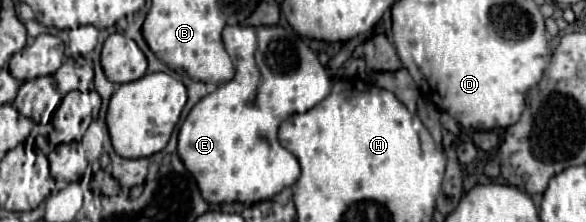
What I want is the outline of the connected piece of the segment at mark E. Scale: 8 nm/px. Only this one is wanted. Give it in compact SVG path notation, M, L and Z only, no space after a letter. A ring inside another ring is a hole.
M225 26L222 42L225 44L227 54L235 62L235 76L230 82L220 85L213 94L207 94L193 106L193 110L189 112L179 130L179 146L177 146L179 158L183 160L187 170L195 176L201 196L209 204L223 204L223 202L255 204L259 200L271 200L285 186L295 184L299 178L297 158L289 150L281 148L277 139L280 124L295 112L307 112L309 108L319 104L331 92L333 82L327 76L321 62L317 60L317 54L291 28Z

